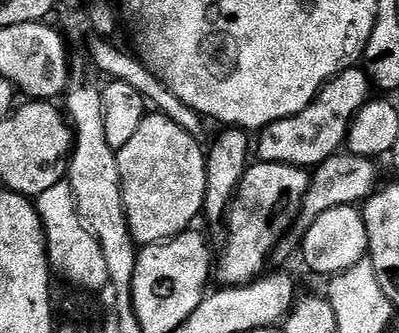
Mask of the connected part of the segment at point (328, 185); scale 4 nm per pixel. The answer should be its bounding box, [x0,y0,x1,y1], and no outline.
[270,152,380,268]

